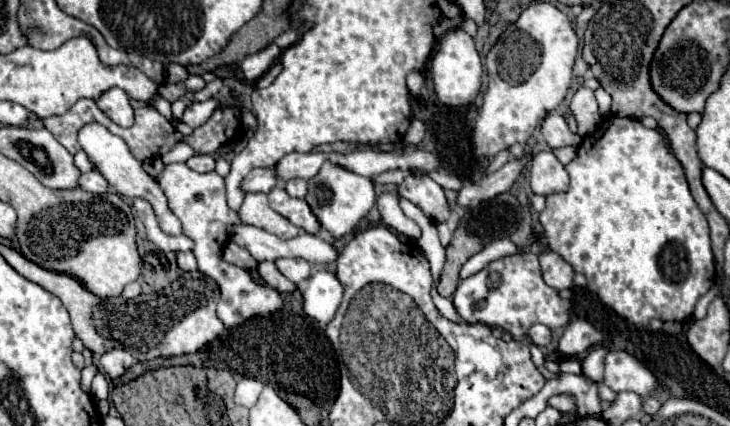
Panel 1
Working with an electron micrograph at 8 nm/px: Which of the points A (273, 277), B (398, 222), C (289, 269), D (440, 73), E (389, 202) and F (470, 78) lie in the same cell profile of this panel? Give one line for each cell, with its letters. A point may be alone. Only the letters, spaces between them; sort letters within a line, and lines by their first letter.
A
B E
C
D F

